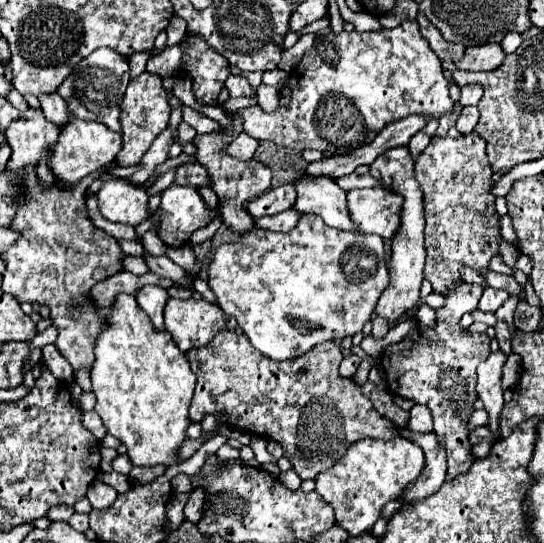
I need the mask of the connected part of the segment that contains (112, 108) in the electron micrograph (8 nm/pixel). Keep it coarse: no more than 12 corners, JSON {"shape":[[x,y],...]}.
{"shape":[[97,48],[57,90],[79,120],[121,134],[127,58]]}

